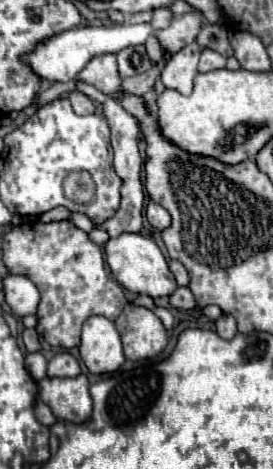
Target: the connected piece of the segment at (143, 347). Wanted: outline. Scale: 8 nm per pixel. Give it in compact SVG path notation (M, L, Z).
M127 303L115 319L115 327L123 341L123 353L131 361L151 359L167 345L167 331L161 319L145 307Z

